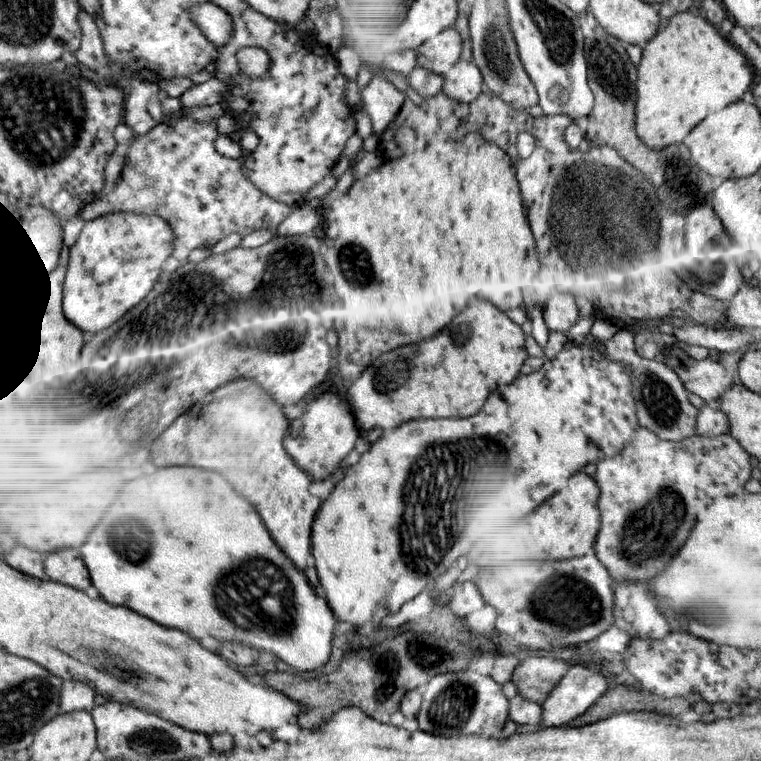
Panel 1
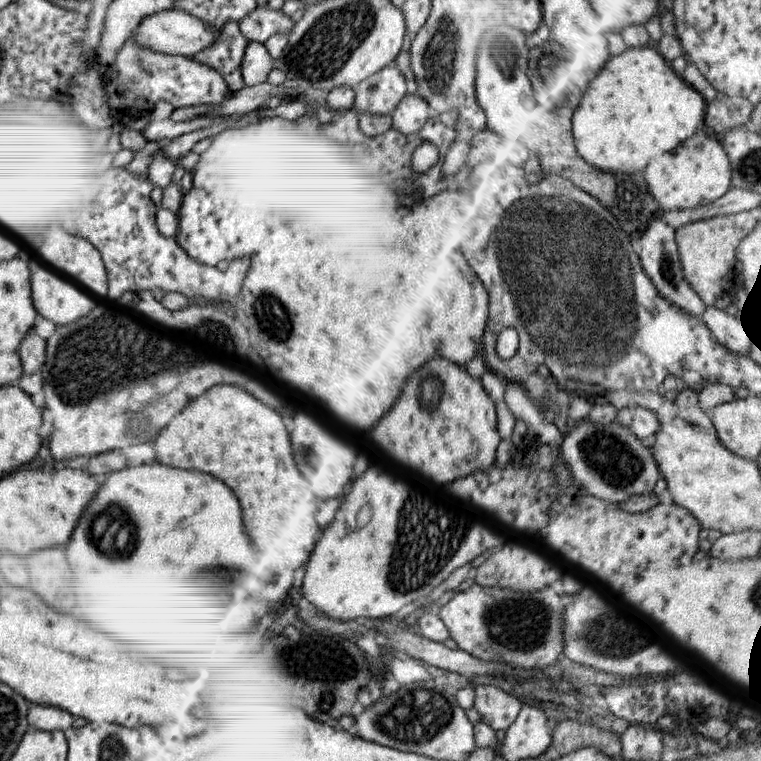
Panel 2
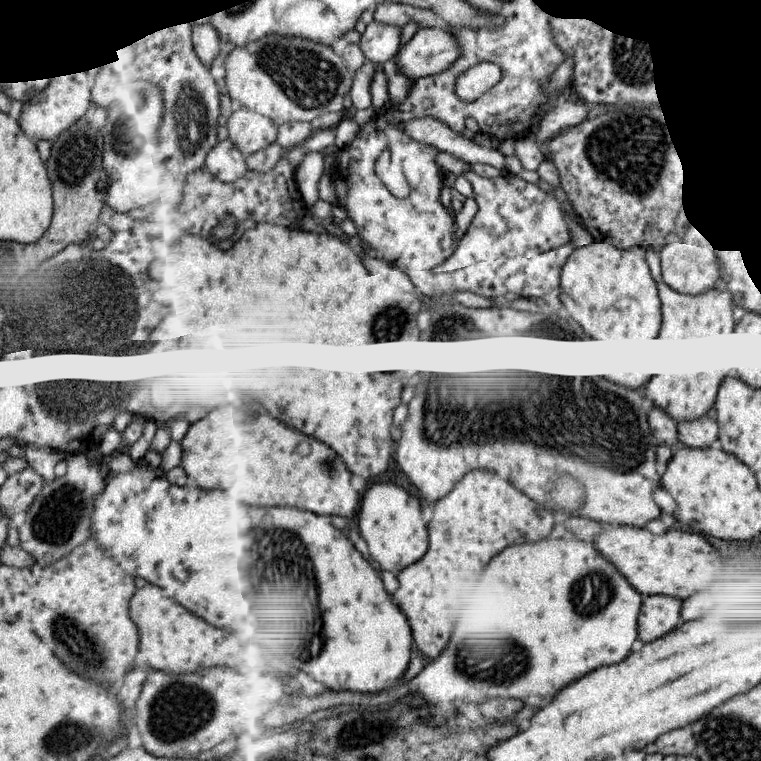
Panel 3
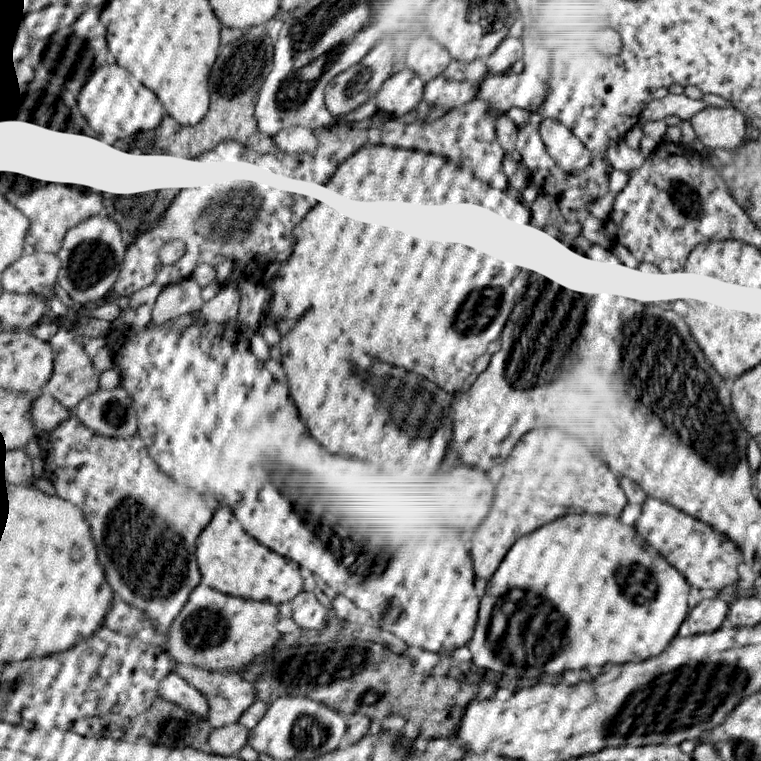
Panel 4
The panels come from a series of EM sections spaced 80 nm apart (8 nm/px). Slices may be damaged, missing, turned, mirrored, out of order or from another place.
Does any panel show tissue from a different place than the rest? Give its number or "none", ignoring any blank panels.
none

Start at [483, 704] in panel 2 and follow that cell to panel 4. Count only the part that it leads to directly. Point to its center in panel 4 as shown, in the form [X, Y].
[229, 696]

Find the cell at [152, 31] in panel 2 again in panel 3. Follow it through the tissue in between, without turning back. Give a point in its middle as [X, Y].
[433, 51]

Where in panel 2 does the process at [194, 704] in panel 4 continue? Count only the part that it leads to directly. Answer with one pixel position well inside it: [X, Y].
[527, 736]

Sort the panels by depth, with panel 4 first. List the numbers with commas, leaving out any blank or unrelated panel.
4, 1, 3, 2

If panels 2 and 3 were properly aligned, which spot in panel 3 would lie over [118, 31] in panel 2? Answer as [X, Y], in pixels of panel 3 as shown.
[507, 42]

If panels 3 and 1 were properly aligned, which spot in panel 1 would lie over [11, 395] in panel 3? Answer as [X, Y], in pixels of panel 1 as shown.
[674, 278]

